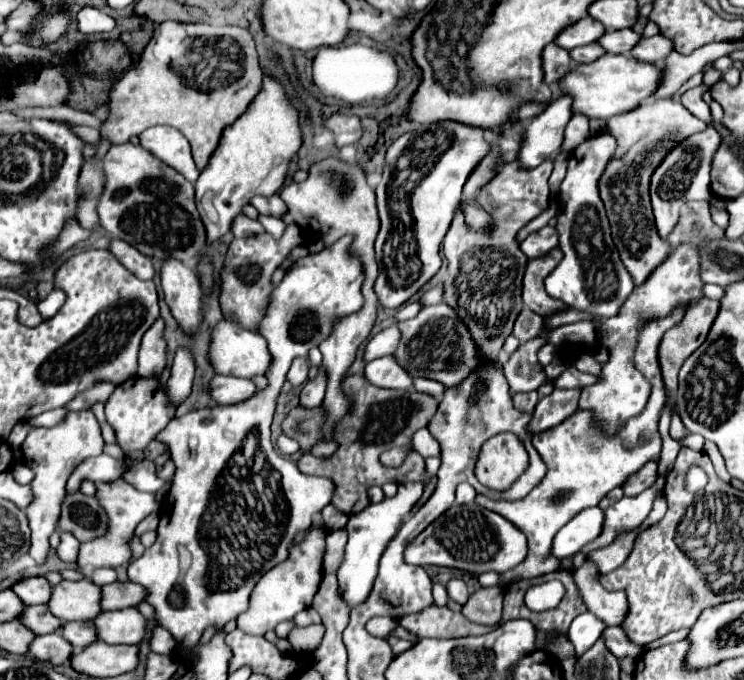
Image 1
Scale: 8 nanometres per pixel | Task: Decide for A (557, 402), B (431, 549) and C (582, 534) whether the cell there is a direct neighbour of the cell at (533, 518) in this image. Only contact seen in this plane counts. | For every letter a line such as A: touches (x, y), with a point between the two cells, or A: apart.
A: touches (556, 425)
B: touches (512, 524)
C: touches (562, 527)

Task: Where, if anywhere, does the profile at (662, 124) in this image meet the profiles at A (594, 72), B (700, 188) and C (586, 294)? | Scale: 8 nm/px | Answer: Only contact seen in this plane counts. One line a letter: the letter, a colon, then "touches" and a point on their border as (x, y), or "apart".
A: touches (629, 111)
B: touches (650, 183)
C: touches (605, 209)

